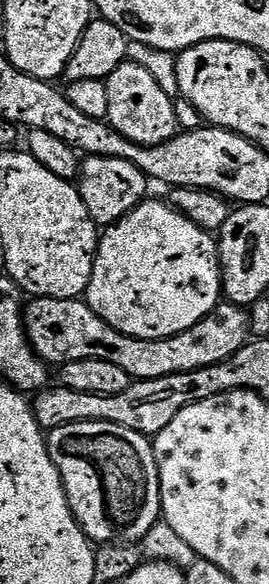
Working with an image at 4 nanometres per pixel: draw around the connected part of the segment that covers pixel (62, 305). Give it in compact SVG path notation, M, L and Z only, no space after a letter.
M33 297L27 302L24 310L24 329L28 333L28 341L32 349L49 366L59 367L72 361L82 359L102 359L106 363L114 363L114 367L122 367L126 375L137 381L149 381L166 375L174 375L182 371L194 371L198 367L210 367L210 363L222 363L222 359L230 359L234 351L238 351L250 340L249 314L239 305L221 303L206 319L194 323L186 331L173 337L151 341L138 339L110 327L90 306L87 300L50 299L49 297Z

